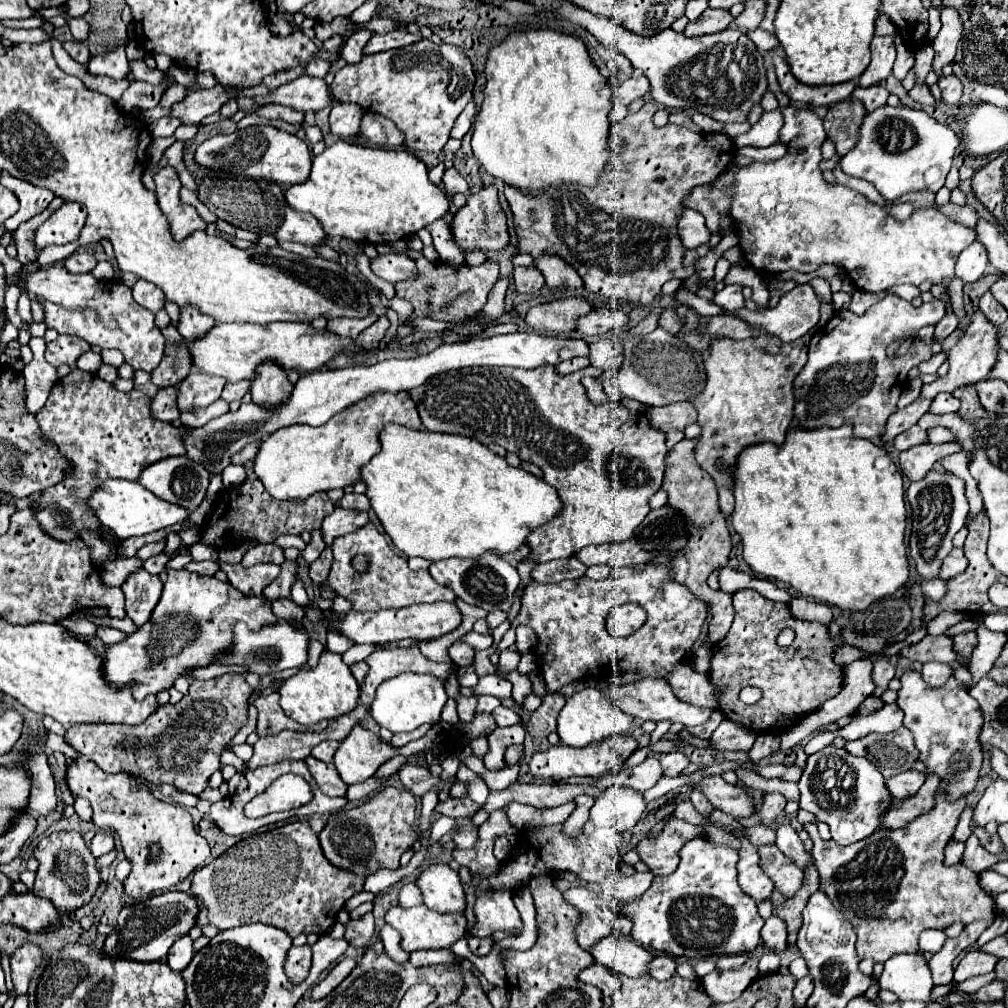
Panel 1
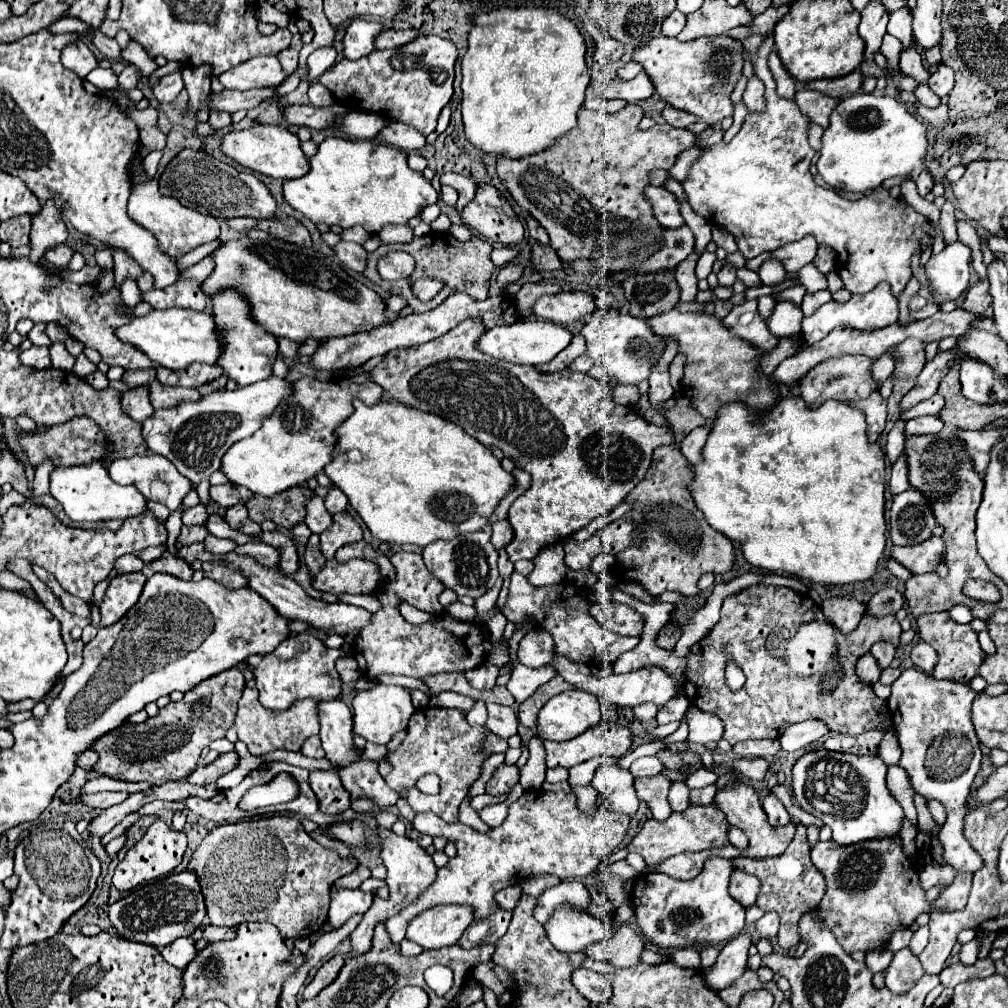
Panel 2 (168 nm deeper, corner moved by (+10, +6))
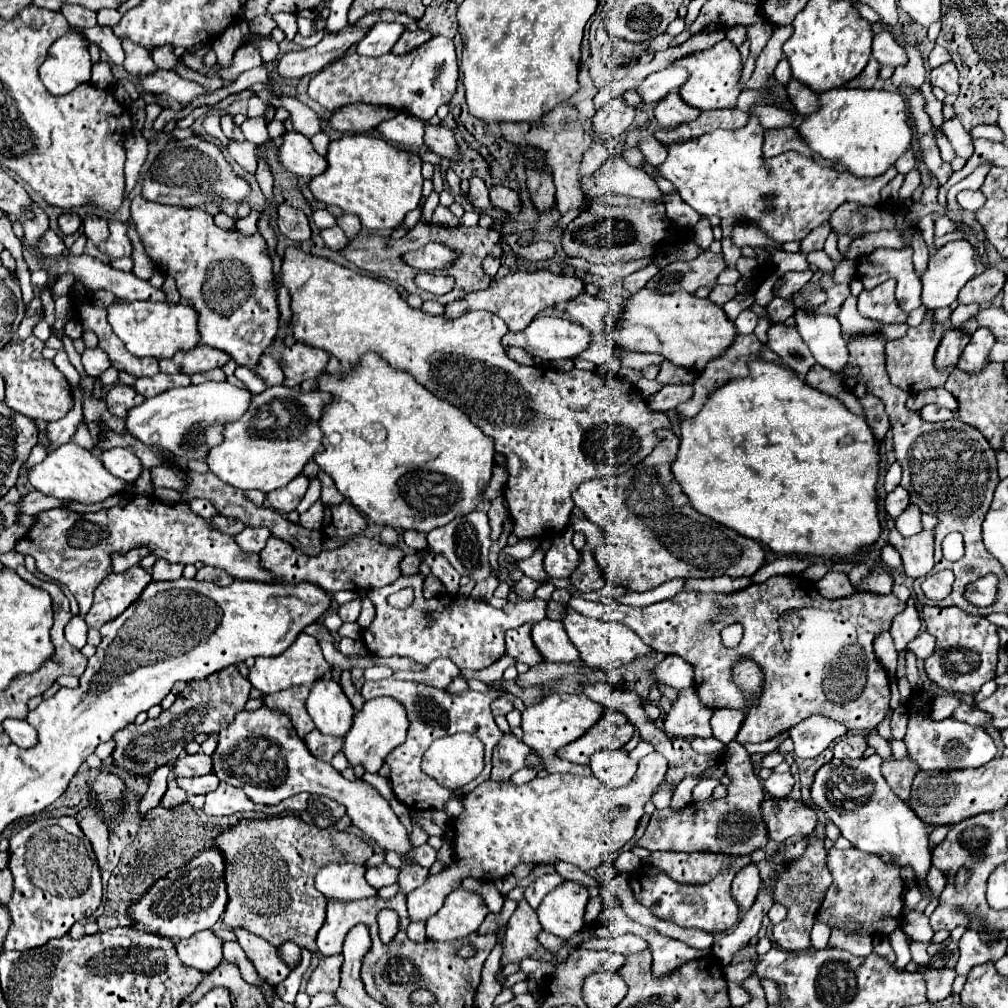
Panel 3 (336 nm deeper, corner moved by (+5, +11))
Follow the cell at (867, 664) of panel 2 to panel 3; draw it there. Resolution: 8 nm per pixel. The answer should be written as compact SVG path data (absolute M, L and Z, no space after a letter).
M884 631L876 641L874 641L874 655L876 655L876 661L888 671L890 677L896 675L896 659L898 659L898 653L894 649L894 643L892 643L892 637L888 631Z

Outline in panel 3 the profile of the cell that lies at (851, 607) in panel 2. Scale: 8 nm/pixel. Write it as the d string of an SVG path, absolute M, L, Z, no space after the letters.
M828 573L816 583L816 587L820 595L826 599L840 599L840 597L848 597L856 593L856 589L852 587L850 579L844 573Z

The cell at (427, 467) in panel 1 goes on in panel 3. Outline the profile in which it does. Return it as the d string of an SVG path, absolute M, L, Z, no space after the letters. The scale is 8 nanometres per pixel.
M368 353L358 369L348 371L346 379L322 373L318 377L318 387L332 393L334 401L326 407L320 419L326 451L316 455L314 461L336 481L344 499L362 511L368 521L380 527L428 533L450 523L458 515L464 517L476 511L484 501L484 489L492 479L496 455L492 439L486 437L468 415L434 397L408 373L394 371L378 355Z

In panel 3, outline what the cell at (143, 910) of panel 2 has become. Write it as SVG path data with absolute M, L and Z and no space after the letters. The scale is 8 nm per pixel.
M206 849L184 867L174 869L162 879L158 879L136 903L132 903L128 915L148 933L162 935L166 939L172 939L174 943L188 935L194 935L196 931L212 929L228 901L222 871L224 861L220 853L216 849Z

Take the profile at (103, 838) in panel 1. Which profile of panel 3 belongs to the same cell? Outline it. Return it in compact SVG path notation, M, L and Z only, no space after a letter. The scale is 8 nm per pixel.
M204 775L204 777L192 777L192 779L176 779L178 787L182 787L188 795L206 795L218 787L218 777L216 775Z

